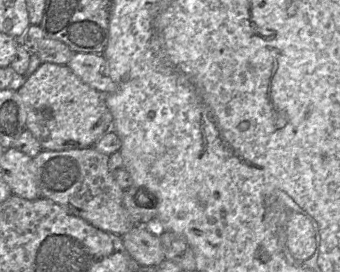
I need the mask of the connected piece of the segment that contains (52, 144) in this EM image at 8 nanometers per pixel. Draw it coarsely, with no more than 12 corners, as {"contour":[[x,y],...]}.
{"contour":[[67,65],[19,79],[43,150],[85,149],[112,129],[105,95]]}

